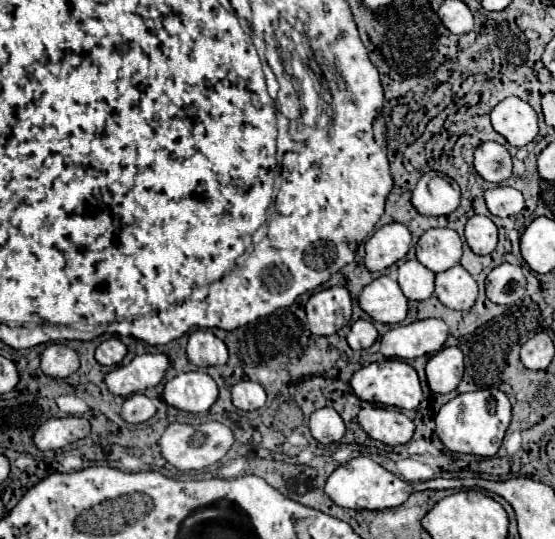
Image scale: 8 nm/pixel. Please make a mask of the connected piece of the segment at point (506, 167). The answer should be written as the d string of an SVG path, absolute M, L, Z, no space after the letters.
M483 142L475 150L473 164L477 174L493 184L501 184L511 176L511 156L507 148L497 142Z

